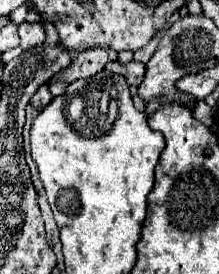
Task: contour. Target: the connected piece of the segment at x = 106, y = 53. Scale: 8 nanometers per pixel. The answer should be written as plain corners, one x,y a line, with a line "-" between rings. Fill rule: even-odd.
88,49
84,53
74,53
74,61
62,73
52,77
52,95
64,95
66,87
76,79
90,79
104,69
108,61
116,61
116,51
112,49

